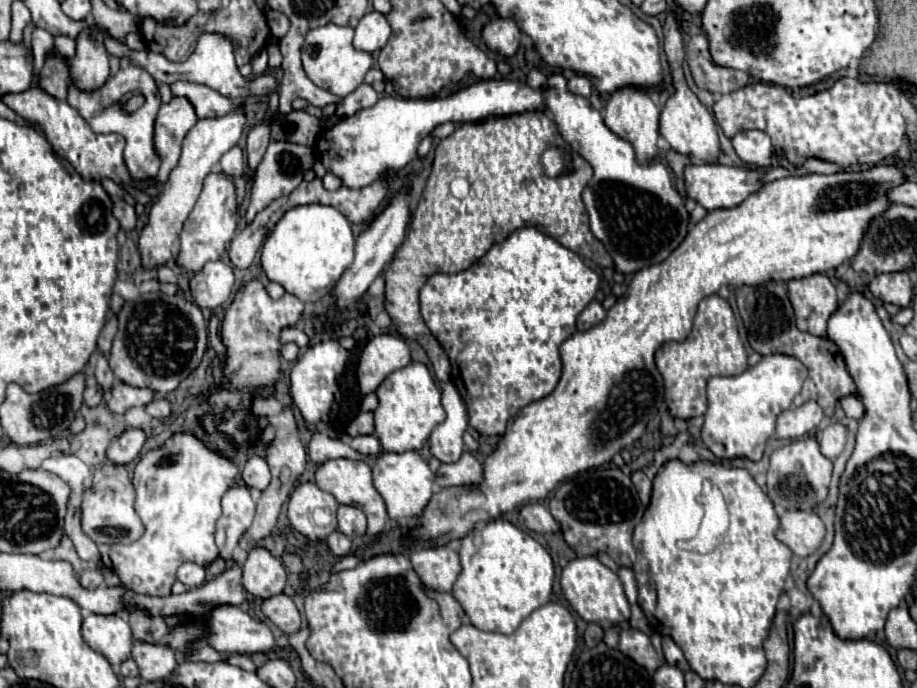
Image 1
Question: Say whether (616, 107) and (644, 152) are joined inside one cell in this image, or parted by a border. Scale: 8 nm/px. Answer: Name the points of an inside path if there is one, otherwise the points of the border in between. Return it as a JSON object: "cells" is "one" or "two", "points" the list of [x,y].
{"cells":"one","points":[[618,100],[625,102],[642,144]]}

